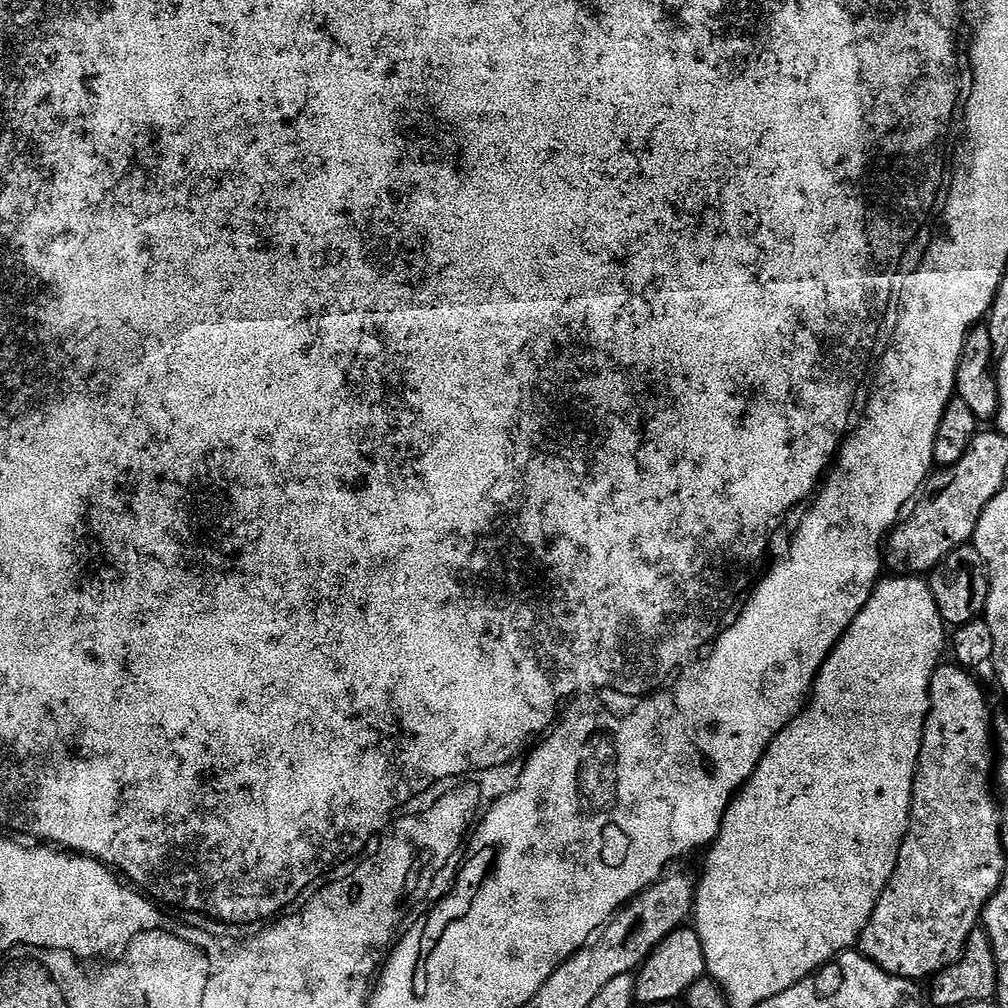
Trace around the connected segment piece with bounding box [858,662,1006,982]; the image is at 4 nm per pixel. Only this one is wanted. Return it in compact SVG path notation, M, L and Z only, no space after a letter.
M944 662L936 669L930 682L930 711L924 723L922 746L920 747L920 765L916 768L916 777L912 787L912 817L908 823L908 833L904 844L898 854L898 862L886 890L882 890L882 898L878 898L878 906L864 927L864 933L858 941L859 951L863 952L867 960L872 960L882 970L895 976L905 976L907 980L917 982L927 981L935 977L937 972L956 963L964 955L972 932L981 923L984 908L990 898L1000 888L1002 878L1006 874L1004 856L1006 850L1002 846L1000 837L1000 805L994 795L994 712L988 709L988 696L980 689L980 684L975 680L971 671L965 670L955 663Z

